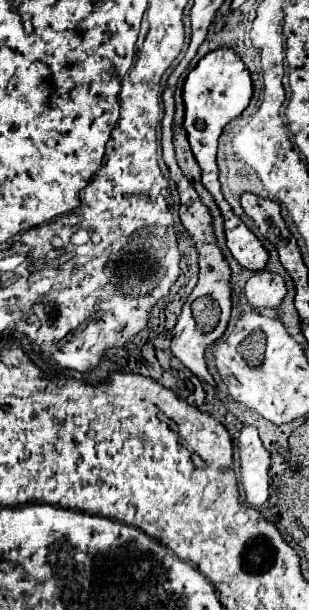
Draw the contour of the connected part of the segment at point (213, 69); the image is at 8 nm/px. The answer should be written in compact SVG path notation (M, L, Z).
M215 49L207 53L197 67L187 75L183 85L185 101L185 131L189 135L191 151L201 167L201 171L217 171L215 153L217 139L227 123L239 117L249 105L253 95L253 85L247 67L233 49Z

